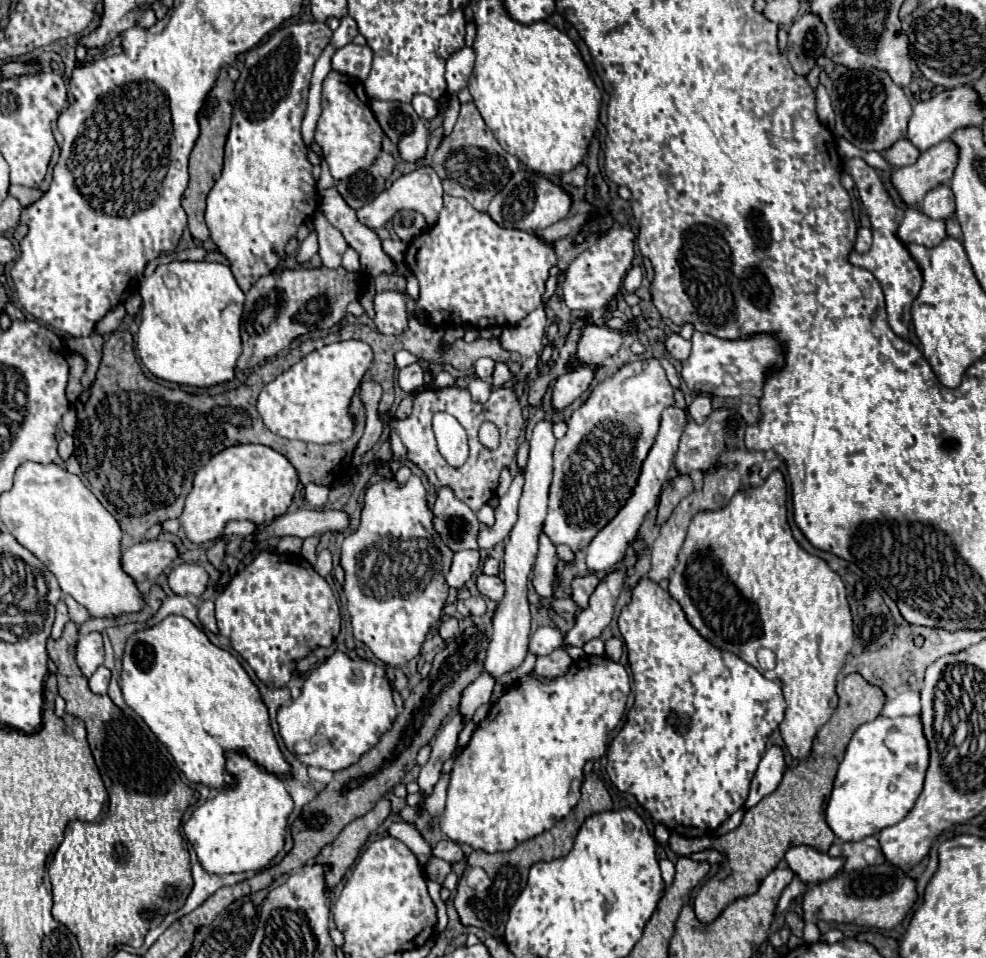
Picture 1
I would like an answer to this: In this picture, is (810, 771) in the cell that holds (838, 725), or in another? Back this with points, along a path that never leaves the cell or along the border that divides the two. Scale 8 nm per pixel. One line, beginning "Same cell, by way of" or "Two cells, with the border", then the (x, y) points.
Same cell, by way of (829, 749)

